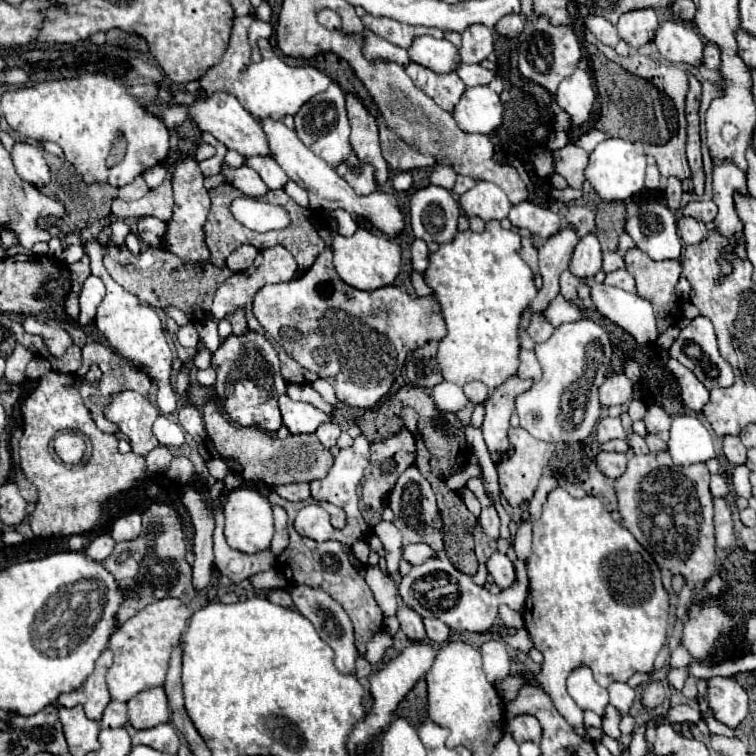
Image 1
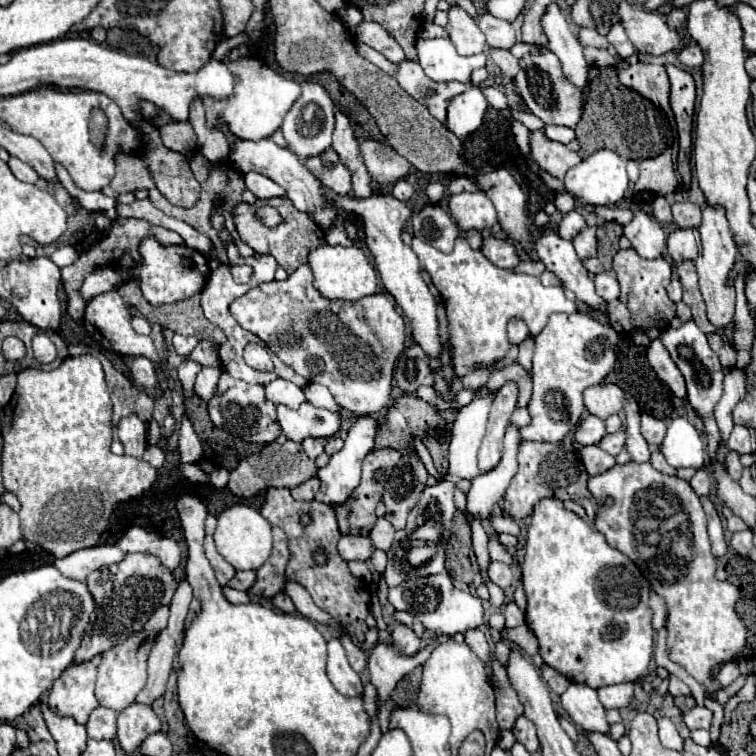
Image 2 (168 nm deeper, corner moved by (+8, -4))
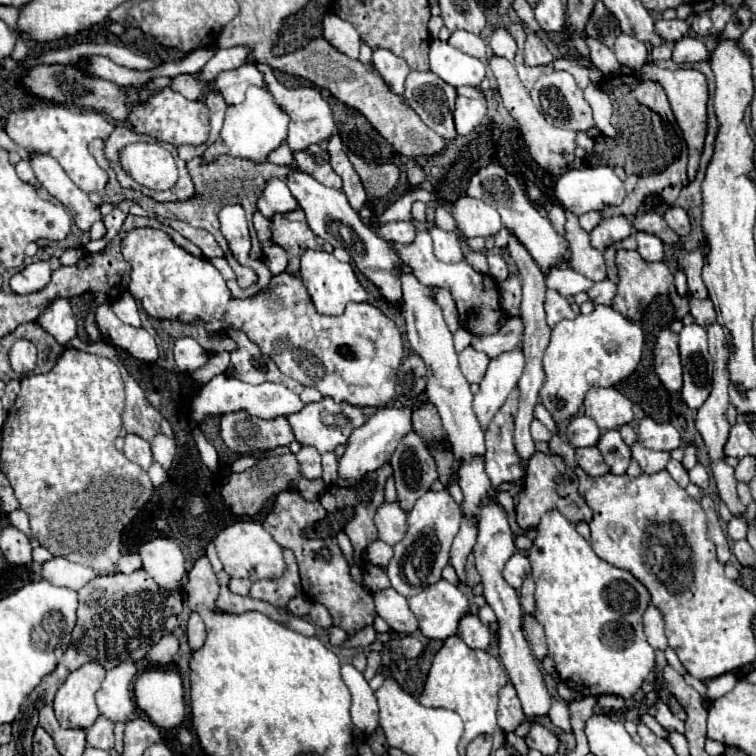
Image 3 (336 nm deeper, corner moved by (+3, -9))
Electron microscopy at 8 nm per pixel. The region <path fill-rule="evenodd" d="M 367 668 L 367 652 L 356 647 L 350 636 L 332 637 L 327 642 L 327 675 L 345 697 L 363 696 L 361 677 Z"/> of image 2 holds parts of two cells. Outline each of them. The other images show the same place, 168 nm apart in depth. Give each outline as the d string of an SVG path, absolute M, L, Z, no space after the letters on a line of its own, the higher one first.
M344 634L340 638L352 669L354 669L354 672L362 674L364 669L367 668L367 652L356 647L356 645L354 645L354 643L350 640L349 635Z
M332 637L327 642L327 675L340 693L345 697L363 696L363 683L358 673L354 672L340 637Z

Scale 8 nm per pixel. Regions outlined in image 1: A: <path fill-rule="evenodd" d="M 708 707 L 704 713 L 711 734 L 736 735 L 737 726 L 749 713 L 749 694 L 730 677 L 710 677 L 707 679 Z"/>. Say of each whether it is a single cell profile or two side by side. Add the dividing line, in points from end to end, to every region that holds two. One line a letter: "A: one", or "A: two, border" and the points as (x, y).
A: two, border (708, 707), (721, 722), (735, 730)

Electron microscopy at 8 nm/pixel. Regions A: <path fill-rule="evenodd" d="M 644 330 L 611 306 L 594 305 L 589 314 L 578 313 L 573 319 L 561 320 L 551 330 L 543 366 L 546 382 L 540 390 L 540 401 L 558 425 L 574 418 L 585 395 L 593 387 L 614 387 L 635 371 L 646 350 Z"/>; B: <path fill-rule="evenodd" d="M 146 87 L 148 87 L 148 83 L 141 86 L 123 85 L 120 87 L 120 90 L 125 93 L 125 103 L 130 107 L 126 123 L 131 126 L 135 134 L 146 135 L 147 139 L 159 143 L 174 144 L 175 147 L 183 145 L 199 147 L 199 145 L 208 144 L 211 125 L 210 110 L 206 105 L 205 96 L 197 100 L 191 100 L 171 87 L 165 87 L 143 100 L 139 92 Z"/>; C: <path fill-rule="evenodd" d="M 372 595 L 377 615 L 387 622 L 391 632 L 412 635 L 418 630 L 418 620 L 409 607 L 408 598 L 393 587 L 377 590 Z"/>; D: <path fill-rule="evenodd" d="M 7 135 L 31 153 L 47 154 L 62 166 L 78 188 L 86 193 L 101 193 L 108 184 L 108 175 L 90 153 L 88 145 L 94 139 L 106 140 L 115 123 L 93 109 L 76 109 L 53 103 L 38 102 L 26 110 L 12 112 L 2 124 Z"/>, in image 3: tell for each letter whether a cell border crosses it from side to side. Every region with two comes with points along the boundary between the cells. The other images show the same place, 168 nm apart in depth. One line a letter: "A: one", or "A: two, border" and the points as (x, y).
A: one
B: one
C: one
D: one

